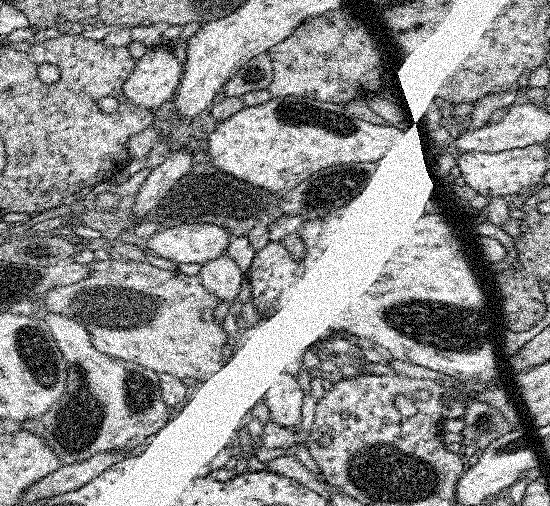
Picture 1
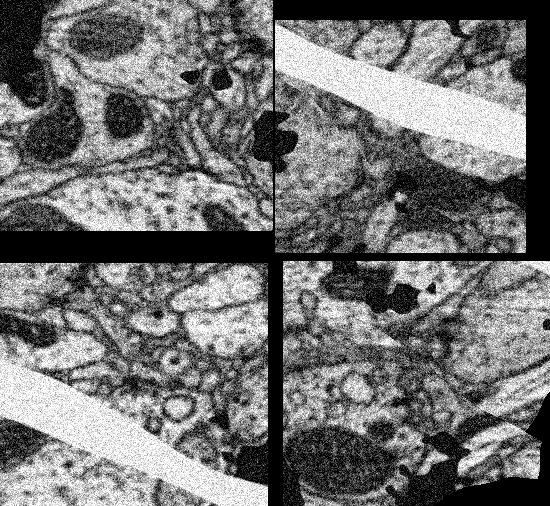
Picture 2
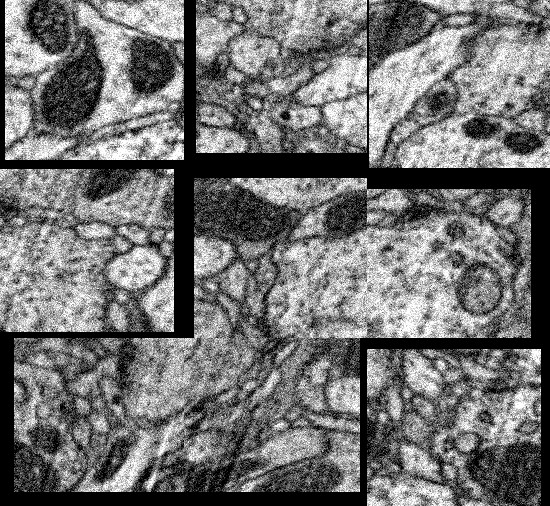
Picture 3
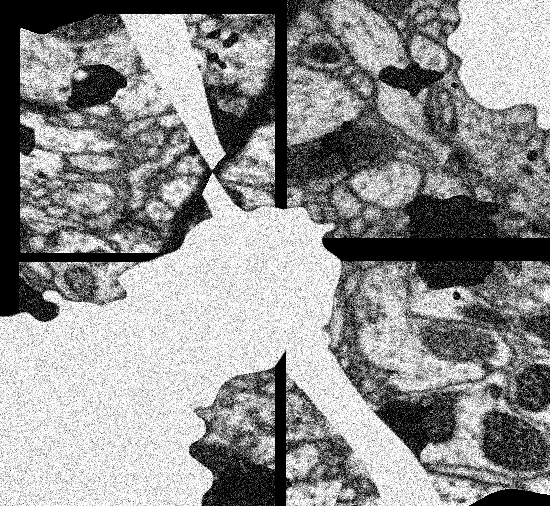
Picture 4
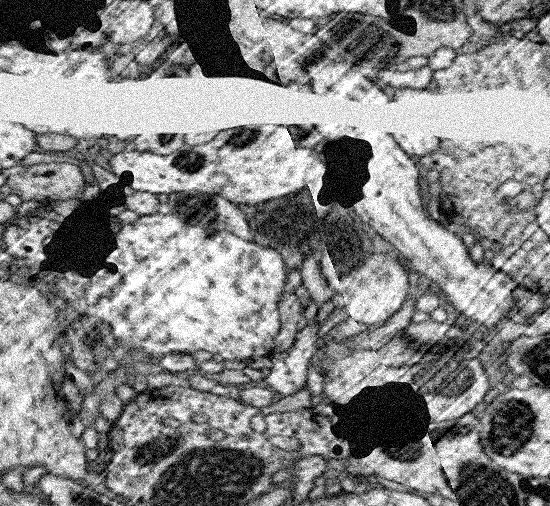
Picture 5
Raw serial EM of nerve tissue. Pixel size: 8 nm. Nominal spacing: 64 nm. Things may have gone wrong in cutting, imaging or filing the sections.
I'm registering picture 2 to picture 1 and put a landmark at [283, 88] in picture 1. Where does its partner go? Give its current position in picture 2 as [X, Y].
[518, 46]

